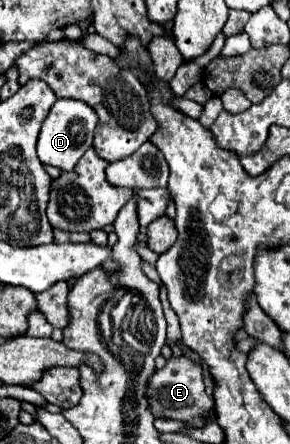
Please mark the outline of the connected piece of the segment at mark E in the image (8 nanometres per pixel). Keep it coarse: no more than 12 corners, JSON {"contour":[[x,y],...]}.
{"contour":[[170,358],[152,374],[148,402],[156,418],[204,426],[214,400],[202,366]]}

